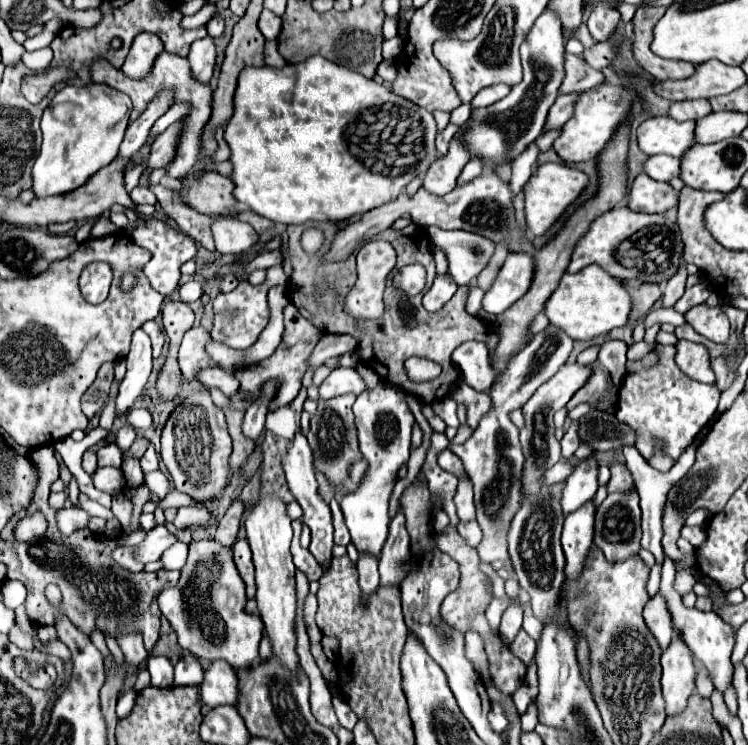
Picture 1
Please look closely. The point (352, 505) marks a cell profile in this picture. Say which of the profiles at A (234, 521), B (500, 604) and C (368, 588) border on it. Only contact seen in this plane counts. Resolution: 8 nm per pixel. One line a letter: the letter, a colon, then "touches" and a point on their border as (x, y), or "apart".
A: apart
B: apart
C: touches (370, 554)

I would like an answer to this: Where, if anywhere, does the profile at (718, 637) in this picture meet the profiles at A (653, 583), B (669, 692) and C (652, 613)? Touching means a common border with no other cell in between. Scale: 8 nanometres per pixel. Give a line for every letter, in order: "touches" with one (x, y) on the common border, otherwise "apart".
A: touches (660, 577)
B: touches (688, 647)
C: touches (668, 611)

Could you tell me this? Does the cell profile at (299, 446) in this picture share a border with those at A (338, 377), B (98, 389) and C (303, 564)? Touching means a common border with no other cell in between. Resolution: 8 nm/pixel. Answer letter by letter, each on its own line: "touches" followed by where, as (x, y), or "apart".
A: apart
B: apart
C: touches (314, 557)

